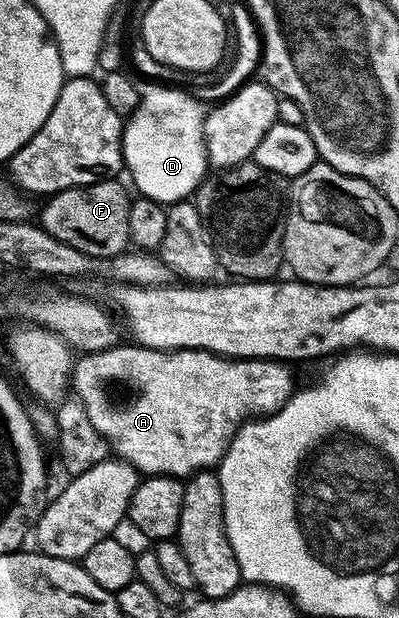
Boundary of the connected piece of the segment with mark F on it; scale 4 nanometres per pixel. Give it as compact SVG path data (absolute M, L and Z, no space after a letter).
M105 180L89 186L75 186L62 191L61 194L51 195L45 202L48 203L45 204L38 222L54 240L60 240L62 244L76 248L78 252L82 252L91 258L115 258L117 254L123 254L129 249L128 207L130 197L128 198L120 180Z

